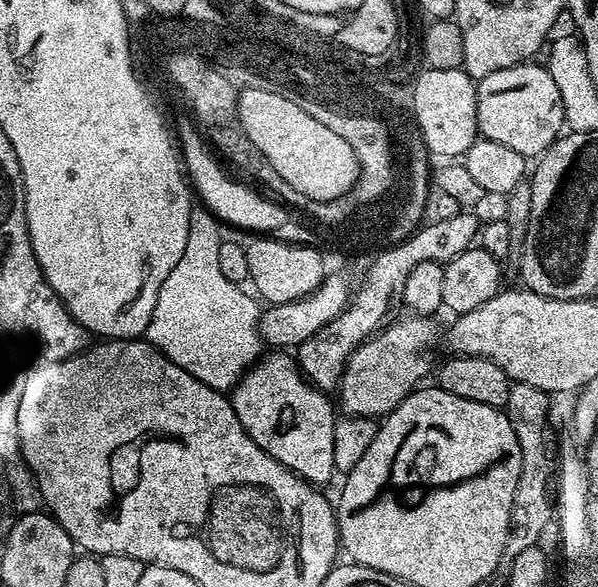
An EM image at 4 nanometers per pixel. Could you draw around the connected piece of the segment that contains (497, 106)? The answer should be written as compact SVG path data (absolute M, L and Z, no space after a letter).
M526 63L503 67L503 71L491 71L491 75L477 81L477 132L484 140L503 143L503 147L519 151L526 159L537 159L562 136L565 128L563 101L546 66Z

